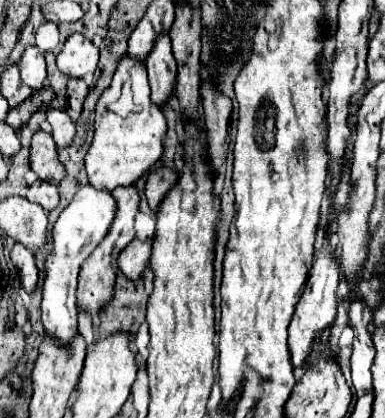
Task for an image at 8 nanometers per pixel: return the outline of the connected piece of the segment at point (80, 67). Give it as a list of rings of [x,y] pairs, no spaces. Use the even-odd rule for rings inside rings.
[[[72,33],[62,51],[56,55],[56,65],[68,77],[86,77],[96,71],[98,65],[98,49],[90,39],[80,33]]]

